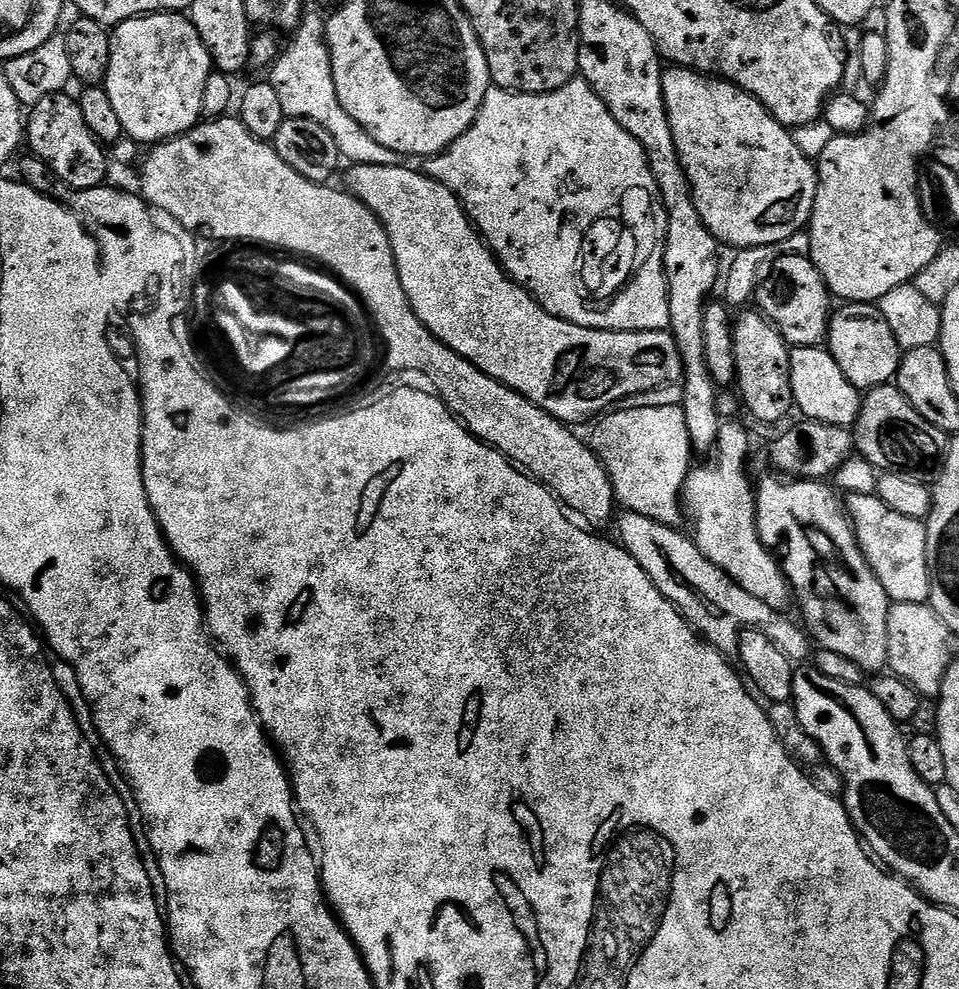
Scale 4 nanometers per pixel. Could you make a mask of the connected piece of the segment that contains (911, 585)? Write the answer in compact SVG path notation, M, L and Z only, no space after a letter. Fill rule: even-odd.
M849 495L846 500L848 519L856 531L862 554L886 590L889 601L925 603L930 594L930 570L926 558L927 527L921 521L896 513L875 495Z

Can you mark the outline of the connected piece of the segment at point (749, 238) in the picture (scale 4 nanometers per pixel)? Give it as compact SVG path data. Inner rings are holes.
M668 66L663 69L662 94L666 102L666 114L670 118L670 130L674 134L674 146L678 146L678 158L686 170L686 178L690 184L694 206L698 214L702 214L702 222L706 222L706 230L714 234L714 238L721 245L732 247L732 250L741 248L761 248L767 244L783 245L795 232L805 231L808 220L812 217L814 210L814 198L816 197L816 164L808 159L802 150L794 142L791 131L784 125L778 123L762 106L762 102L756 96L750 95L736 84L731 84L726 79L715 76L705 76L702 72L696 72L693 68L682 68L679 66Z

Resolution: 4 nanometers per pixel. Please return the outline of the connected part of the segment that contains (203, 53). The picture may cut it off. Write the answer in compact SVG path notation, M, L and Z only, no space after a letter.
M153 12L151 16L135 16L133 20L116 25L110 35L110 66L102 86L106 94L110 94L125 136L141 146L155 146L182 136L201 123L204 116L202 93L206 90L206 78L210 78L214 69L210 54L187 15Z

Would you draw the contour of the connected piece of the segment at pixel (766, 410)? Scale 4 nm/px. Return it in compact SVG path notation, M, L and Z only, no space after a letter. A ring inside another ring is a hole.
M744 310L735 317L732 325L736 383L744 408L757 424L770 424L789 419L794 412L794 390L790 386L790 345L784 341L773 324L758 310Z

